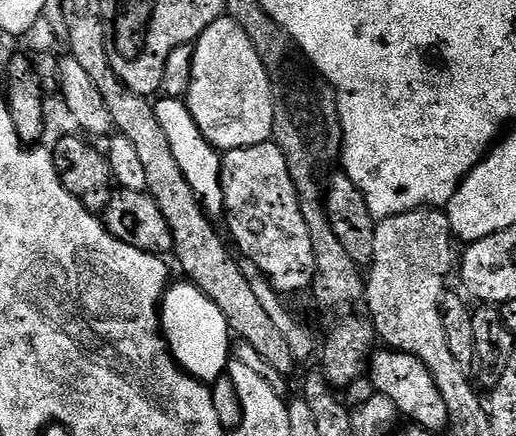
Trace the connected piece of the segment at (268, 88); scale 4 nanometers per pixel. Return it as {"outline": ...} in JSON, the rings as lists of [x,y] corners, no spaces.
{"outline":[[[231,17],[214,20],[194,43],[186,104],[202,137],[220,153],[256,146],[272,139],[276,112],[272,78],[268,76],[262,57],[258,57],[258,49],[254,49],[242,25],[238,25]]]}

